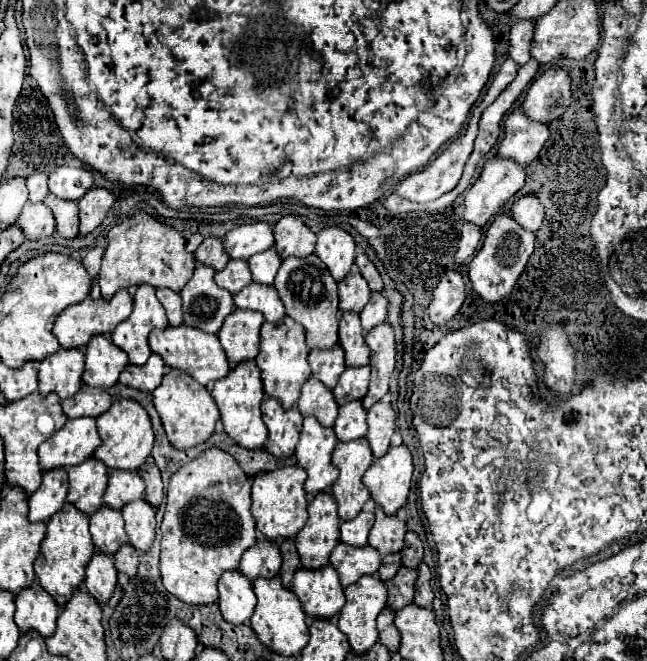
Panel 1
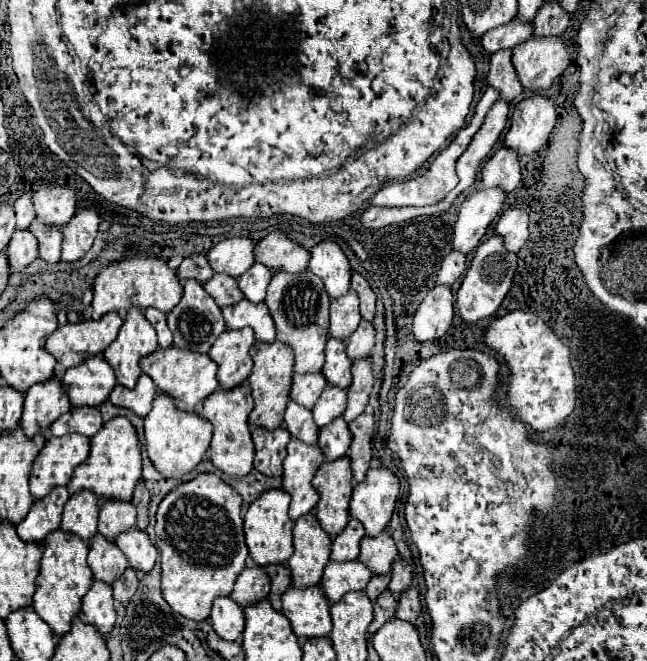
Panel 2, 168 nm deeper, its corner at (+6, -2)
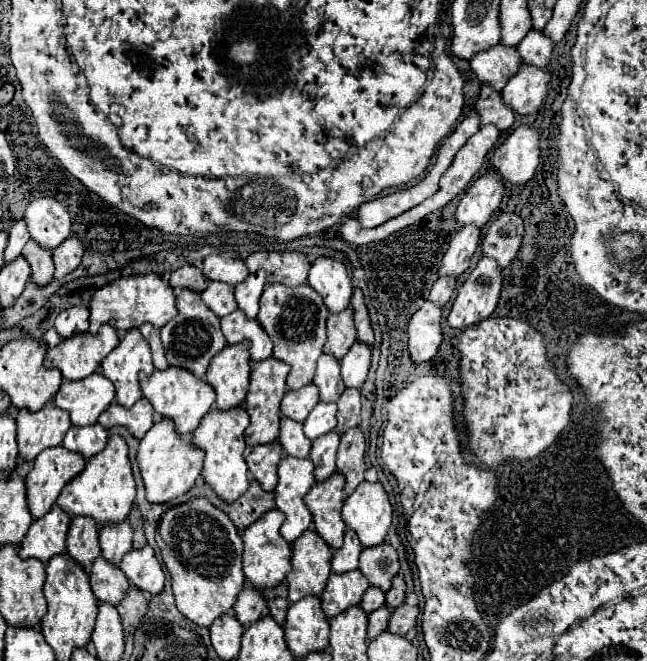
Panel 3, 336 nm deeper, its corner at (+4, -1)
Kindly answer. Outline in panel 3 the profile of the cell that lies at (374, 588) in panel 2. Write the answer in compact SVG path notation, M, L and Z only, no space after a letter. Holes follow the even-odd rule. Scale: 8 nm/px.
M368 587L368 591L366 591L364 597L362 597L360 607L362 607L366 613L372 613L372 611L378 609L380 605L384 605L384 591L374 589L374 587Z

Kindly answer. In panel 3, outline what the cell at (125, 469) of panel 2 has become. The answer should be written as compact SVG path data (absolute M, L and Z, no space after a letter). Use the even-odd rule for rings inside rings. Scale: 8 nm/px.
M110 435L108 445L92 457L92 461L86 461L84 471L76 481L70 481L60 497L58 505L68 513L68 515L88 515L94 517L98 527L104 523L118 523L124 521L126 515L132 509L132 501L136 497L136 481L132 473L132 465L128 459L128 445L124 437L120 435Z

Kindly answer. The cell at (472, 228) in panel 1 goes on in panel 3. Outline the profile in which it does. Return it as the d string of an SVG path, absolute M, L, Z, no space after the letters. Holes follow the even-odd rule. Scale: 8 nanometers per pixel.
M438 277L438 281L430 291L430 299L438 305L446 305L454 293L454 287L456 287L456 277Z

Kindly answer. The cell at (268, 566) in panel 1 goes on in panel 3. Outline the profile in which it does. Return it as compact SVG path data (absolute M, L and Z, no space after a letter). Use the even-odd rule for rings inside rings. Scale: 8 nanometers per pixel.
M244 587L238 593L234 613L236 613L236 619L242 623L242 627L248 627L250 623L268 615L268 601L262 597L262 593L256 593L256 589Z

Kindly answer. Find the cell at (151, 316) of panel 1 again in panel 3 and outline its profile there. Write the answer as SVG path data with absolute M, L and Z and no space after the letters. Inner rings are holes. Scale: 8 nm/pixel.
M128 329L118 347L114 347L102 361L102 373L114 383L116 401L120 405L132 407L140 399L140 371L146 375L154 371L152 353L142 333L138 329Z

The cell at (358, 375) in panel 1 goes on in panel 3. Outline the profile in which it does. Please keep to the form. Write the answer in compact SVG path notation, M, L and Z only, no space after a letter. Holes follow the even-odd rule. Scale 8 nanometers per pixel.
M318 403L304 421L304 433L308 439L316 439L336 427L336 403Z

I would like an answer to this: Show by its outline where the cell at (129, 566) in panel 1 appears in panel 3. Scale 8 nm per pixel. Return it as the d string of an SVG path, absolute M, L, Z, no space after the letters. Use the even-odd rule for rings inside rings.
M130 589L128 591L128 597L124 597L124 601L120 603L120 607L116 607L118 609L118 613L120 613L120 617L122 617L122 623L124 623L124 627L128 629L134 629L136 625L138 625L138 621L140 621L140 617L146 613L146 597L144 597L144 593L140 593L140 589Z

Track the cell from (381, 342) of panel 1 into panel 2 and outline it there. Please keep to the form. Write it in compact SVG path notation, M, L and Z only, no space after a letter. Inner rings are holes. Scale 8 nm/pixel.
M366 358L366 362L354 362L352 364L352 384L348 388L348 406L344 412L344 420L352 422L356 416L360 416L368 404L368 396L372 390L372 362Z

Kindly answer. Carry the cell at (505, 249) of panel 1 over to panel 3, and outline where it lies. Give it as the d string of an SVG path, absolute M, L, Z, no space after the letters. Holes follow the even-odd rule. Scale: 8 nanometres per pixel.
M482 257L478 265L470 271L464 285L458 289L452 311L448 315L448 325L462 329L488 319L500 299L502 291L502 271L492 257Z

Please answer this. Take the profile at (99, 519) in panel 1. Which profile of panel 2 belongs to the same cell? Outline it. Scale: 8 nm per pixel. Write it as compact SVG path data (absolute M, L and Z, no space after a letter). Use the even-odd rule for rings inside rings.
M94 538L94 542L90 542L90 554L88 554L88 566L94 574L96 580L106 582L106 584L114 584L114 580L118 580L124 570L128 568L126 556L122 554L122 550L118 550L118 546L114 542L104 542L104 538Z

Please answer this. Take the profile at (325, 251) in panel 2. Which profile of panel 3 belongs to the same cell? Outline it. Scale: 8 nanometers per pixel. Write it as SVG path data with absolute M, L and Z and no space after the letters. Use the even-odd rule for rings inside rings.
M318 257L312 263L308 283L324 297L324 303L332 313L346 309L354 291L346 265L330 257Z

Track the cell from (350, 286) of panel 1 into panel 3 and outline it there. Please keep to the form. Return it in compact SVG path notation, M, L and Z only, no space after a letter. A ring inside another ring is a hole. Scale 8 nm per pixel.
M352 307L340 313L332 313L328 317L328 341L324 353L342 359L354 341L356 341L356 327L352 321Z

